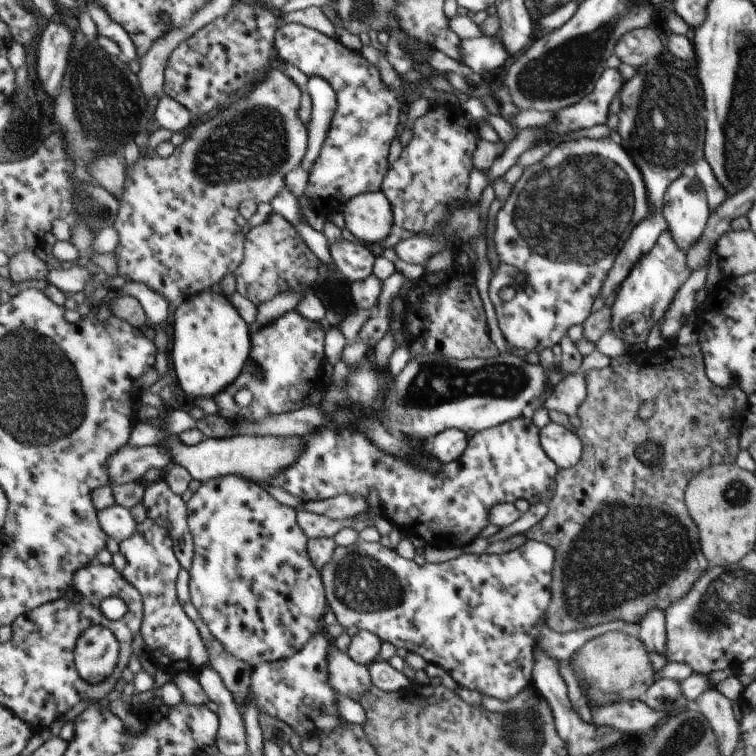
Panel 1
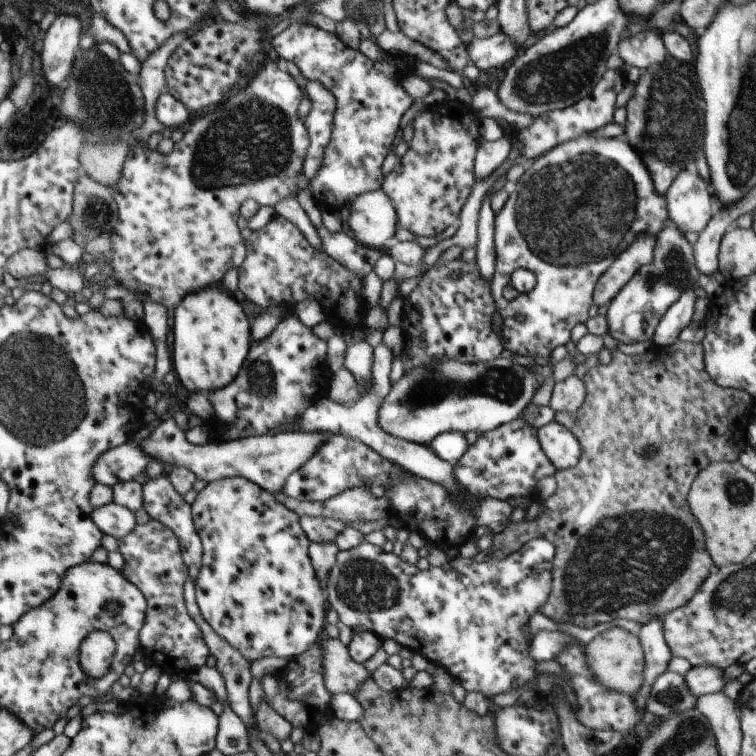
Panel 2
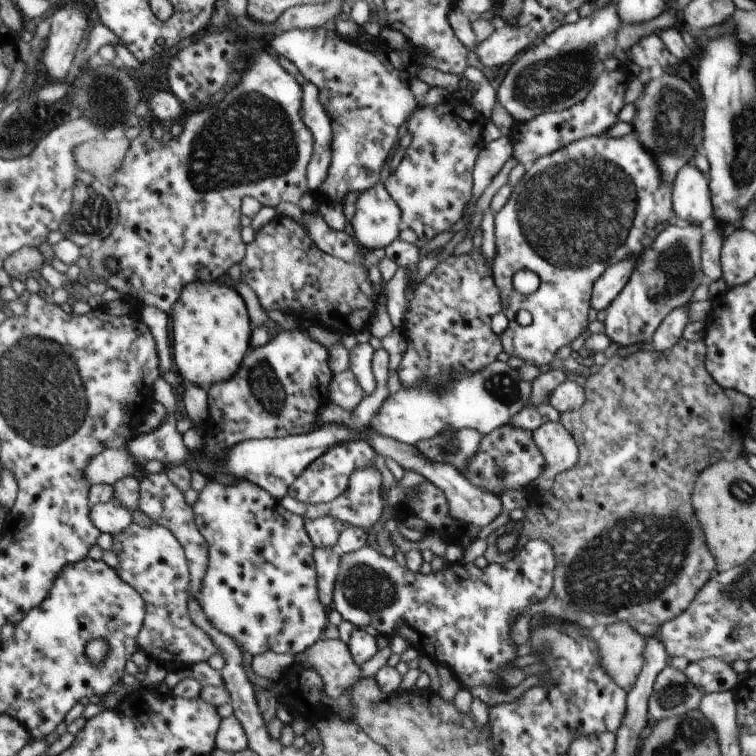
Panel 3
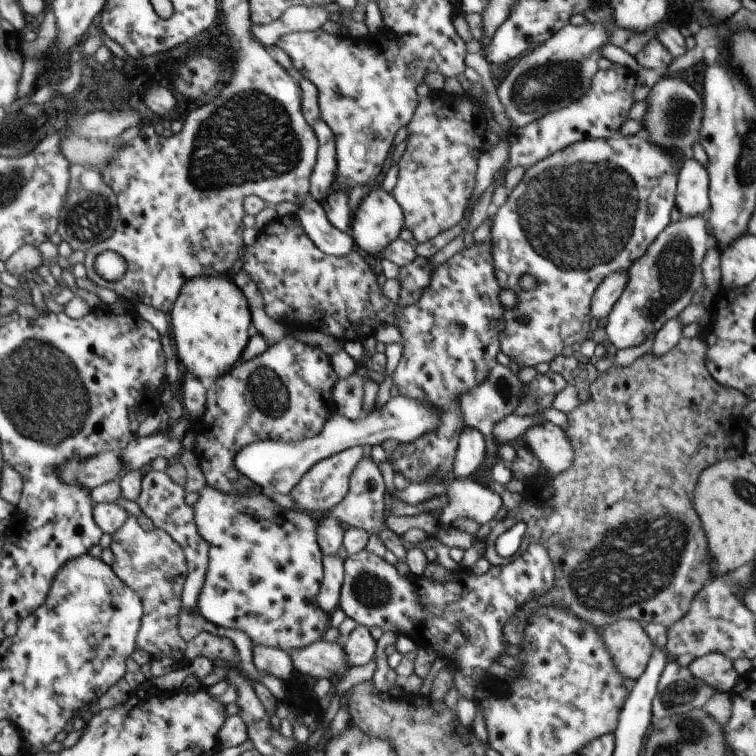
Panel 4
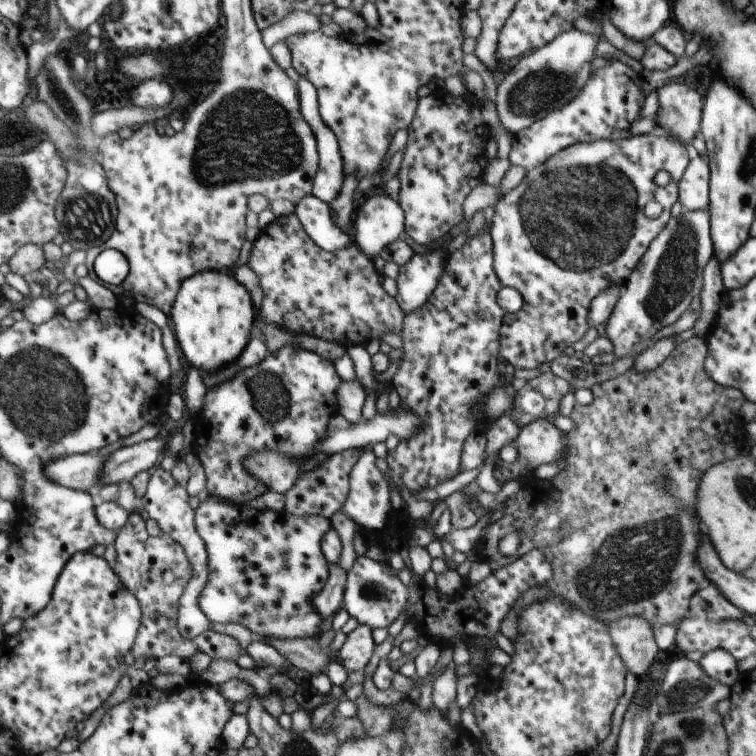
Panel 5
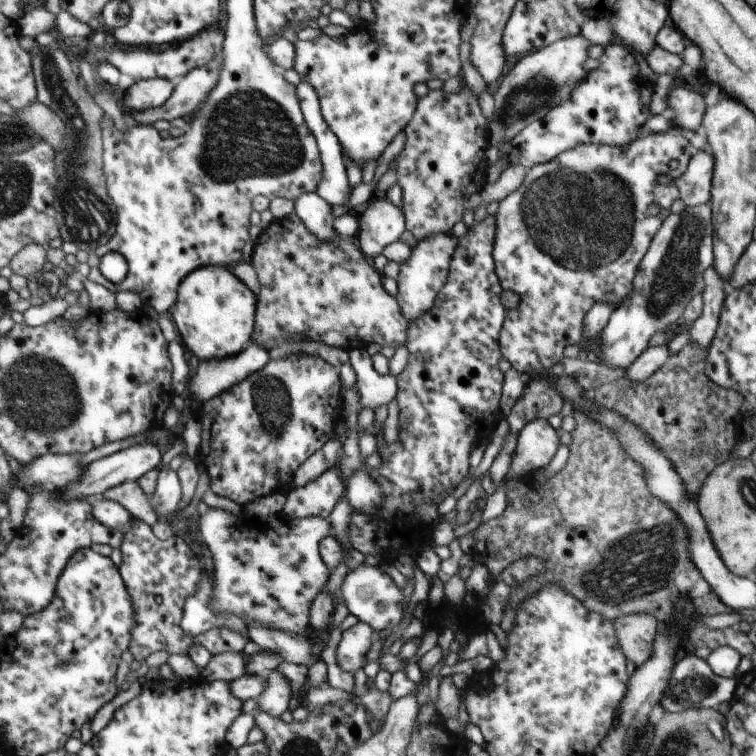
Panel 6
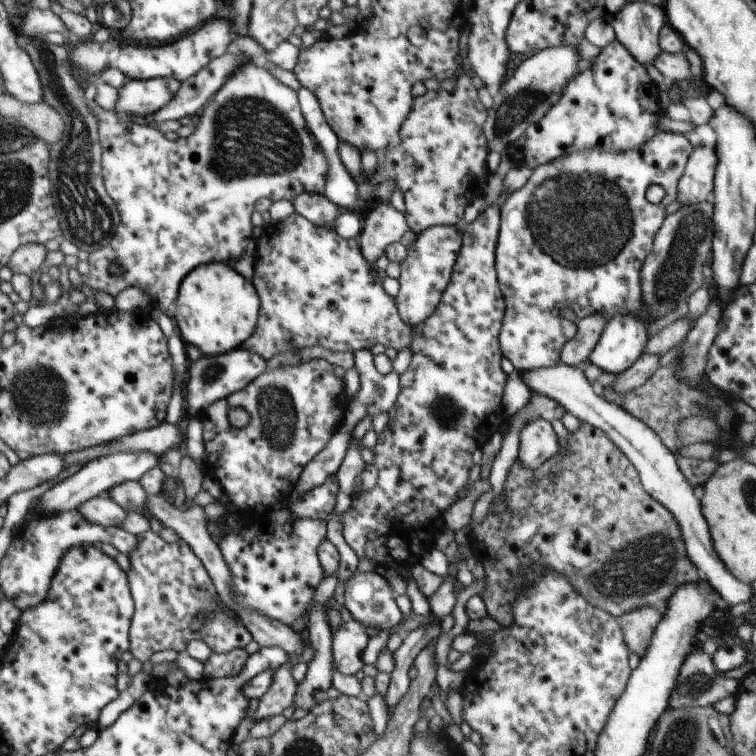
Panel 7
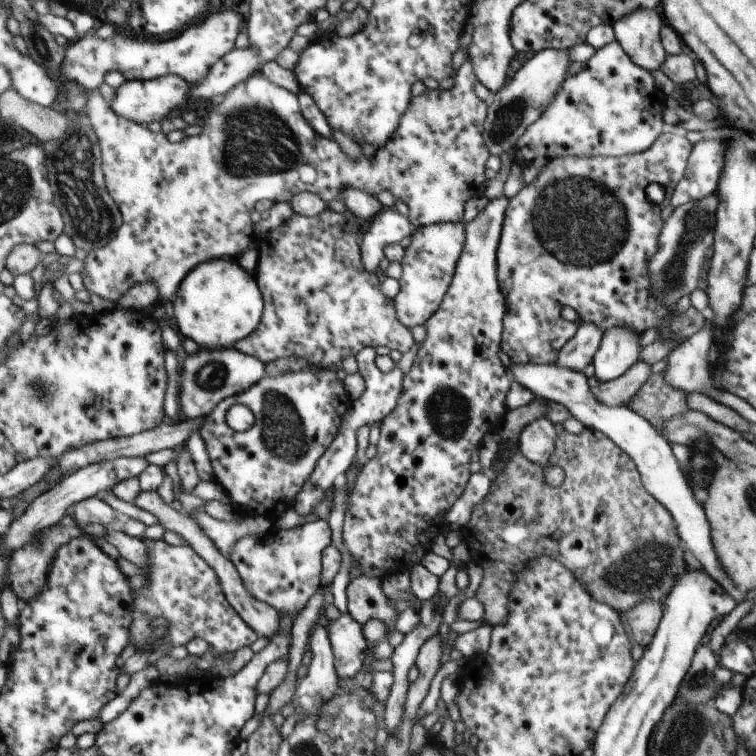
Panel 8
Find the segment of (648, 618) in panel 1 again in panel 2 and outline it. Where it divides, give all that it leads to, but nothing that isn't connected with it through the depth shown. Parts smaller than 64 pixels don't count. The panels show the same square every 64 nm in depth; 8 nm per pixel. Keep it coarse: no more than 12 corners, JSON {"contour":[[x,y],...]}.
{"contour":[[663,619],[643,624],[644,684],[632,700],[646,711],[656,677],[673,657],[662,634]]}

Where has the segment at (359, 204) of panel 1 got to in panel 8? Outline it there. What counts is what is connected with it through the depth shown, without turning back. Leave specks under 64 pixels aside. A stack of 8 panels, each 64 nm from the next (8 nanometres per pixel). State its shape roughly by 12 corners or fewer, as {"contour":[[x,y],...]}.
{"contour":[[396,208],[382,209],[362,235],[364,268],[382,275],[384,246],[414,231]]}

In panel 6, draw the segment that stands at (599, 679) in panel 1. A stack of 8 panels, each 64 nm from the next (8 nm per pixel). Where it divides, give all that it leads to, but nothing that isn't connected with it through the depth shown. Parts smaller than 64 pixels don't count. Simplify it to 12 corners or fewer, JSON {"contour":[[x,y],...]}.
{"contour":[[646,612],[616,619],[624,656],[641,668],[661,624]]}

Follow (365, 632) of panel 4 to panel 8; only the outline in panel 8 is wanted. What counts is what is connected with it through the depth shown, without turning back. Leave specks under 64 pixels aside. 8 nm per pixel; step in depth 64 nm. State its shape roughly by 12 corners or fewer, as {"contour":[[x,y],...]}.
{"contour":[[344,613],[328,638],[339,680],[355,678],[370,643],[362,625]]}

